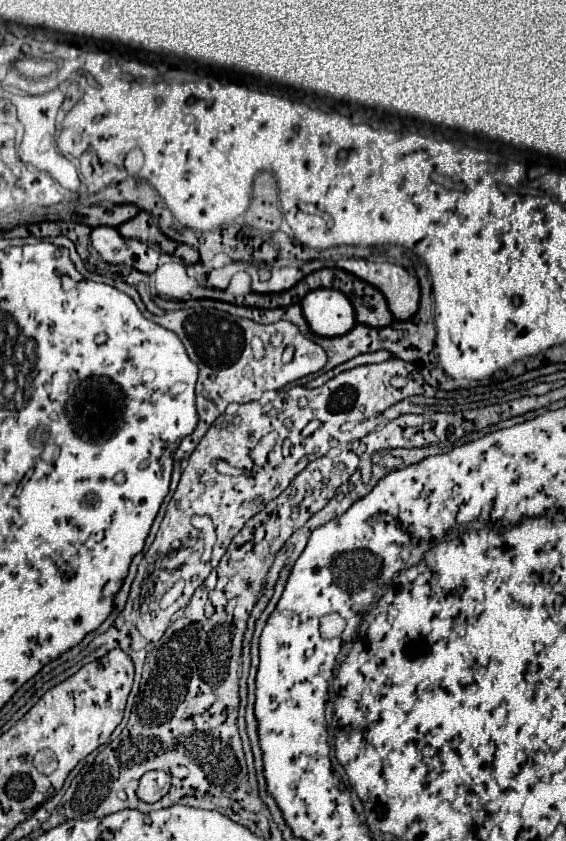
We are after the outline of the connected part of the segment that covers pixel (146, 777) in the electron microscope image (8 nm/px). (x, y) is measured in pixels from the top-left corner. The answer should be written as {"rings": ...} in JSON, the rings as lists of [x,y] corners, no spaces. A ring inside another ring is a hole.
{"rings":[[[161,770],[145,772],[139,780],[137,796],[143,802],[157,802],[169,792],[169,786],[171,786],[171,776],[167,772],[161,772]]]}

